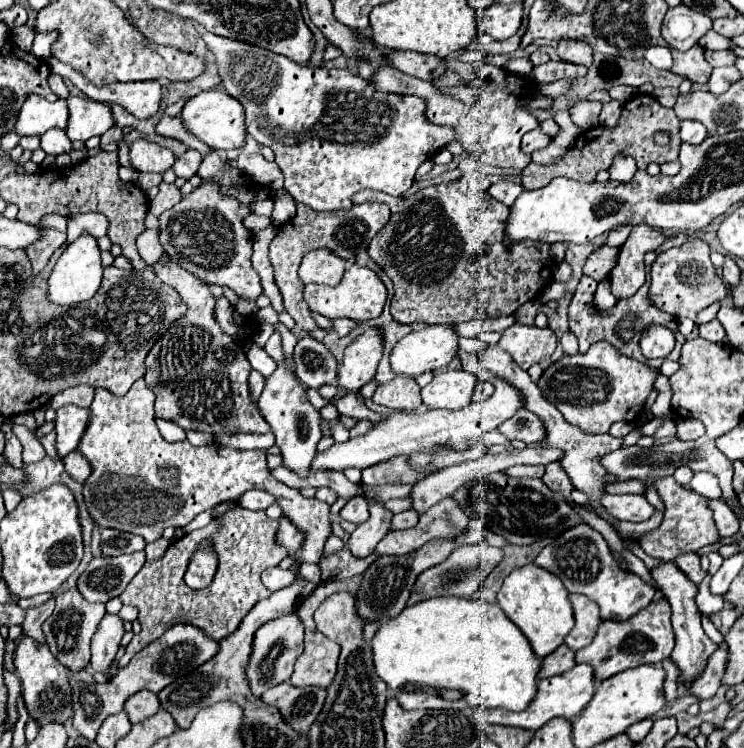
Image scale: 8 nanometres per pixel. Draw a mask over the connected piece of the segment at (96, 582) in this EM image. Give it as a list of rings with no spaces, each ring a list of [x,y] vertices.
[[[145,551],[119,557],[93,557],[77,579],[79,593],[91,603],[119,597],[145,563]]]

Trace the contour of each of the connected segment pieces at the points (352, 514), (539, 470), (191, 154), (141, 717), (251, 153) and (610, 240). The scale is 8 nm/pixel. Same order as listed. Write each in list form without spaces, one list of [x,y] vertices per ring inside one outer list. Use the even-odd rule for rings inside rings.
[[[353,497],[353,499],[347,501],[347,505],[341,509],[339,515],[345,521],[351,521],[351,523],[359,525],[359,523],[367,521],[367,517],[369,517],[369,503],[363,497]]]
[[[515,465],[515,467],[509,467],[505,473],[507,475],[511,473],[513,477],[543,477],[545,467],[541,467],[541,465],[537,465],[537,467],[531,467],[531,465]]]
[[[189,149],[189,151],[185,151],[181,157],[177,157],[177,161],[175,161],[175,165],[173,165],[173,171],[175,171],[177,177],[189,179],[189,177],[193,177],[193,175],[197,173],[199,165],[201,165],[201,155],[199,155],[199,151]]]
[[[139,691],[139,693],[131,695],[131,697],[125,701],[125,713],[129,715],[129,721],[131,721],[131,723],[145,721],[147,717],[155,715],[159,709],[161,709],[159,699],[157,699],[157,695],[151,693],[151,691]]]
[[[247,135],[245,145],[241,147],[241,153],[237,157],[237,167],[263,187],[269,189],[283,187],[283,173],[279,171],[277,163],[265,161],[265,157],[261,155],[261,147],[251,139],[251,135]]]
[[[623,225],[623,227],[619,227],[619,229],[613,229],[613,231],[607,235],[607,245],[611,245],[611,247],[621,247],[621,245],[627,241],[629,231],[631,231],[631,225]]]

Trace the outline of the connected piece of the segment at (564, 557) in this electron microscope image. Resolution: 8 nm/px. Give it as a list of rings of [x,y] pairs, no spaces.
[[[577,525],[575,529],[565,531],[539,553],[535,565],[557,575],[569,593],[581,593],[595,601],[601,609],[599,615],[603,621],[625,621],[647,607],[655,595],[655,589],[643,583],[635,573],[619,569],[617,561],[611,557],[607,541],[589,525]]]

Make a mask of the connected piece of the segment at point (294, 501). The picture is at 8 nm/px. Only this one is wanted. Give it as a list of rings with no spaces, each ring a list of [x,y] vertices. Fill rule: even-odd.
[[[143,379],[135,381],[123,397],[115,397],[107,389],[95,391],[95,399],[89,407],[89,423],[77,451],[93,469],[83,485],[83,499],[99,527],[131,531],[151,543],[161,537],[165,527],[185,527],[199,513],[221,501],[235,501],[249,489],[261,489],[275,495],[286,517],[305,533],[297,561],[319,561],[325,539],[331,535],[327,503],[305,499],[299,490],[275,481],[263,451],[241,451],[219,443],[193,447],[189,441],[165,441],[155,425],[153,401],[155,395]],[[147,445],[151,445],[149,449],[155,449],[155,453],[143,451]]]

